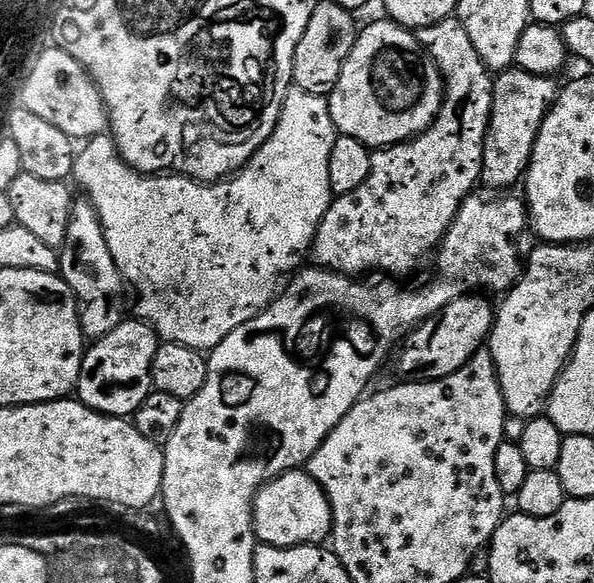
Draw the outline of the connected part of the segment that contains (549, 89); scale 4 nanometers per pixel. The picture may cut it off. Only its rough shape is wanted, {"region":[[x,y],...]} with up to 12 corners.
{"region":[[549,75],[494,79],[481,186],[523,182],[558,100]]}

